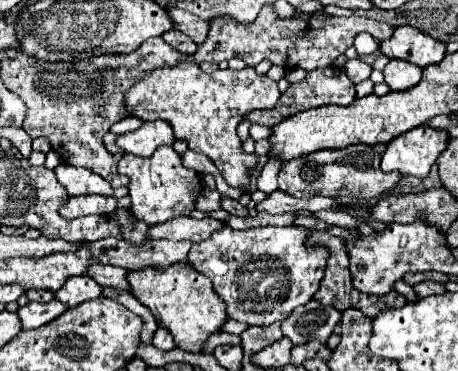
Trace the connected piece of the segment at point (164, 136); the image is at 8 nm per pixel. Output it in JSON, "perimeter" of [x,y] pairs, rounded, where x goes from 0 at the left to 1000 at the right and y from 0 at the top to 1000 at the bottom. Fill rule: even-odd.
{"perimeter":[[[323,326],[306,348],[253,369],[253,391],[271,412],[288,412],[301,423],[328,423],[349,391],[376,385],[380,385],[376,342],[367,342],[367,332],[358,326]]]}

